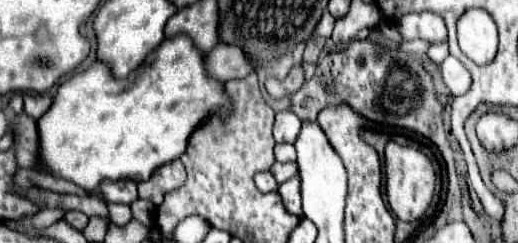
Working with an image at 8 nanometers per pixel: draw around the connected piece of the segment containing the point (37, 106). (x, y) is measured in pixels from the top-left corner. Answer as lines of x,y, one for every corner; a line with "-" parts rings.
24,94
24,110
28,116
32,116
34,120
38,120
52,104
52,98
50,96
30,96
30,94

